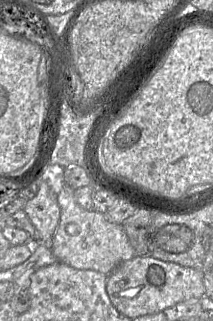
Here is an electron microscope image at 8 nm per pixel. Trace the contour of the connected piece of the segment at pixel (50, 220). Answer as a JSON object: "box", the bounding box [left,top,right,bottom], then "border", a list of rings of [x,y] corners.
{"box":[23,181,61,243],"border":[[[42,181],[36,196],[27,201],[23,210],[36,228],[38,243],[49,243],[61,216],[55,191]]]}

